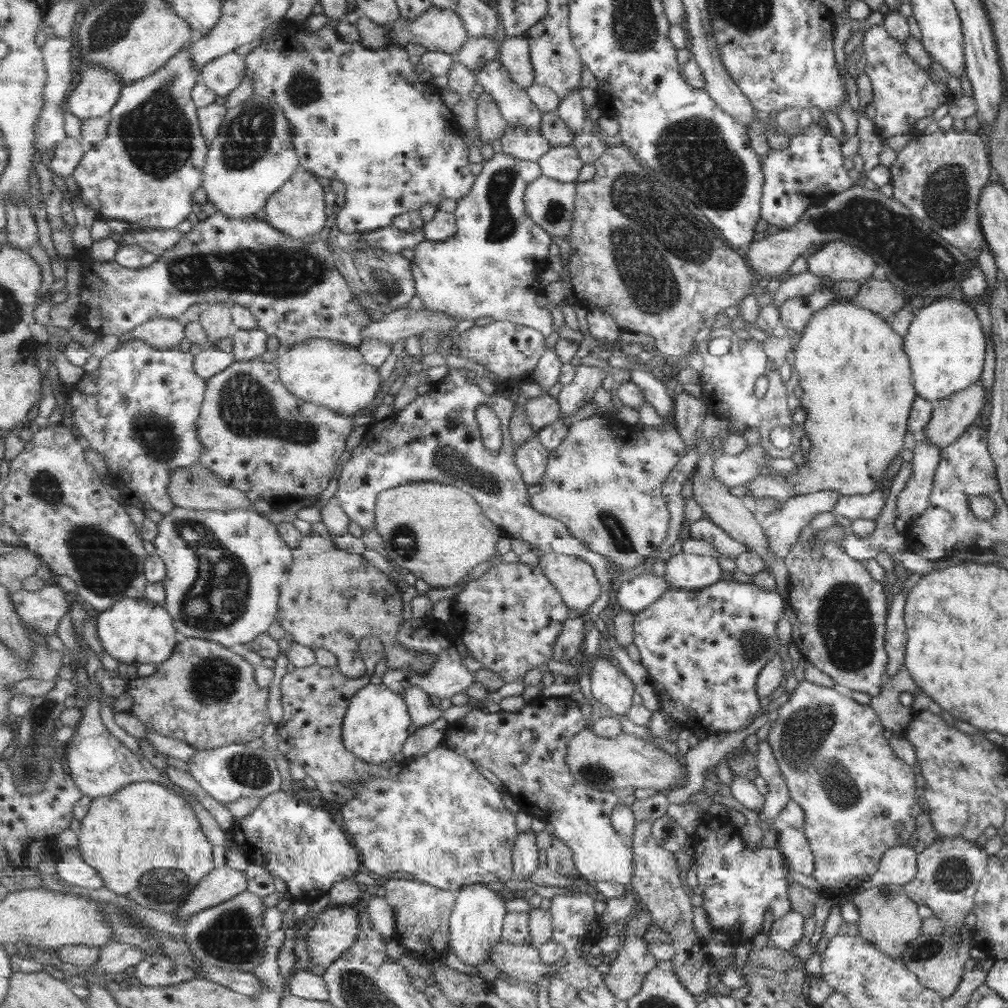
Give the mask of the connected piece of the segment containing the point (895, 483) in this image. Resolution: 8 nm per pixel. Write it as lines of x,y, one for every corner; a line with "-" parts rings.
902,466
894,476
889,494
885,498
883,510
873,518
875,530
864,537
855,536
846,531
843,539
836,542
837,546
853,560
864,562
869,558
875,558
877,553
902,553
905,551
905,536
895,531
893,521
895,520
895,498
897,492
905,486
911,468

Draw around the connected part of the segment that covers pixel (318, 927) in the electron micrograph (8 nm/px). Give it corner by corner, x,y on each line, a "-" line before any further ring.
330,905
318,915
315,925
307,933
307,948
315,971
322,972
329,968
345,951
353,947
361,933
361,916
359,907
352,905

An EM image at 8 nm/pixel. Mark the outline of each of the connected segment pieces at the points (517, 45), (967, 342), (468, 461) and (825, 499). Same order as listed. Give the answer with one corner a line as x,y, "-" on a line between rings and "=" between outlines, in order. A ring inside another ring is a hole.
504,37
498,57
511,74
513,82
517,82
521,88
527,89
535,84
535,69
526,37
=
957,294
949,296
947,299
915,304
913,318
907,328
907,334
903,336
903,351
909,361
912,386
916,396
928,401
940,401
942,398
949,397
949,394
957,390
964,390
970,384
977,382
981,374
985,342
985,336
981,331
975,311
971,309
967,300
960,298
=
451,368
441,381
433,382
429,390
423,393
417,400
405,407
401,413
394,412
391,417
367,426
361,442
352,450
350,459
342,467
338,478
338,488
334,496
338,496
341,508
351,518
351,522
359,525
361,529
377,529
376,521
376,497
391,488
397,488
407,483
438,482
444,485
453,485
473,495
477,502
481,503
483,513
493,519
501,529
503,537
517,538
529,542
532,548
542,550
545,553
566,554
576,556
593,565
595,574
601,578
603,584
611,584
617,572
617,565
607,559
607,555
599,554
587,547
587,543
577,539
565,522
537,512
529,502
529,490
524,481
524,475
517,466
515,458
515,444
510,430
511,418
513,418
515,403
502,394
487,395
481,390
481,386
472,384
459,368
-
487,404
493,408
500,418
503,433
503,450
491,452
483,444
479,421
477,421
477,408
=
819,491
787,498
778,510
763,516
759,522
767,539
767,549
784,557
789,552
789,547
796,542
801,528
817,512
831,511
839,497
840,494
835,491

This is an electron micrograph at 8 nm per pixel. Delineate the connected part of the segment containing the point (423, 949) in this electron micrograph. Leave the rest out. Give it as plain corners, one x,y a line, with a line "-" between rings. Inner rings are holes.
383,879
385,888
384,898
391,904
395,911
397,923
397,932
395,940
403,946
403,948
411,951
415,958
422,958
422,962
432,963
436,965
445,957
450,948
451,928
450,918
455,908
458,894
451,890
443,890
441,887
431,886
429,883
407,879

